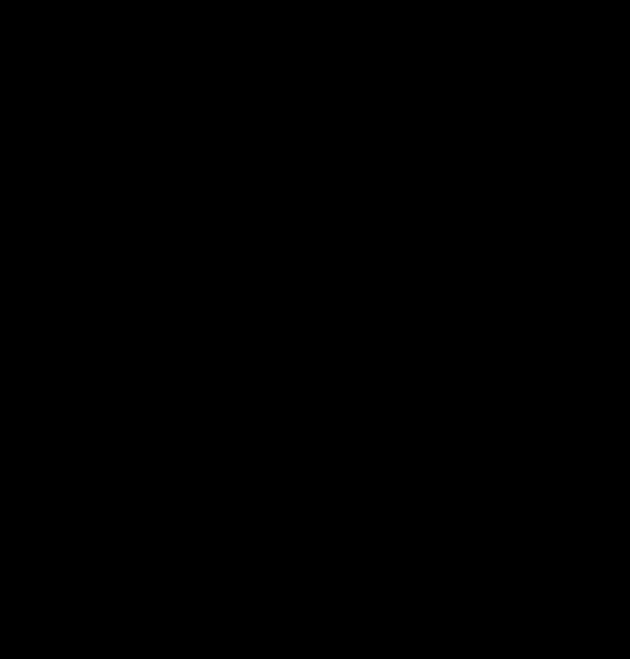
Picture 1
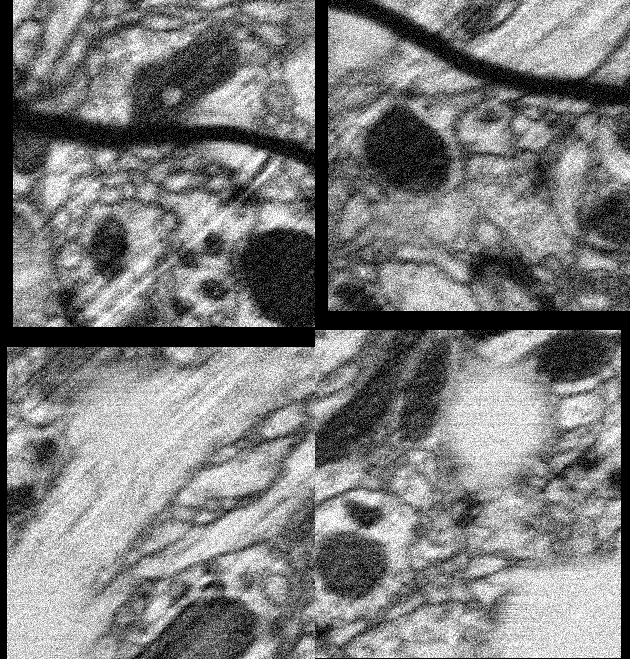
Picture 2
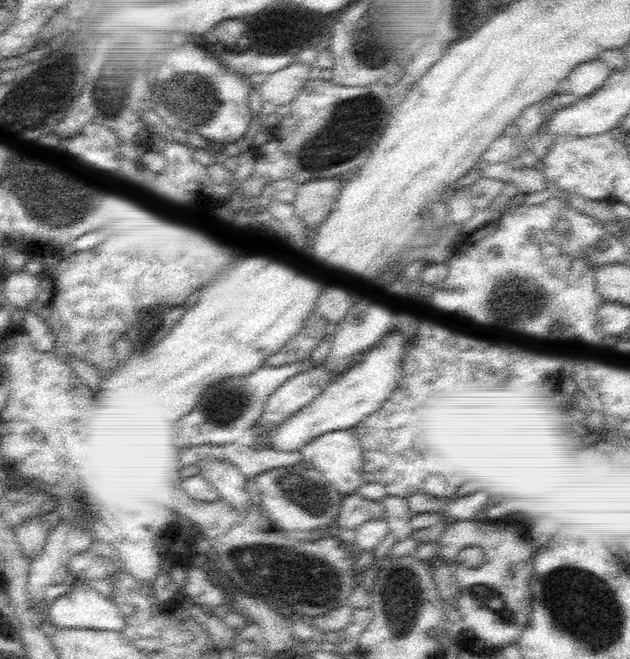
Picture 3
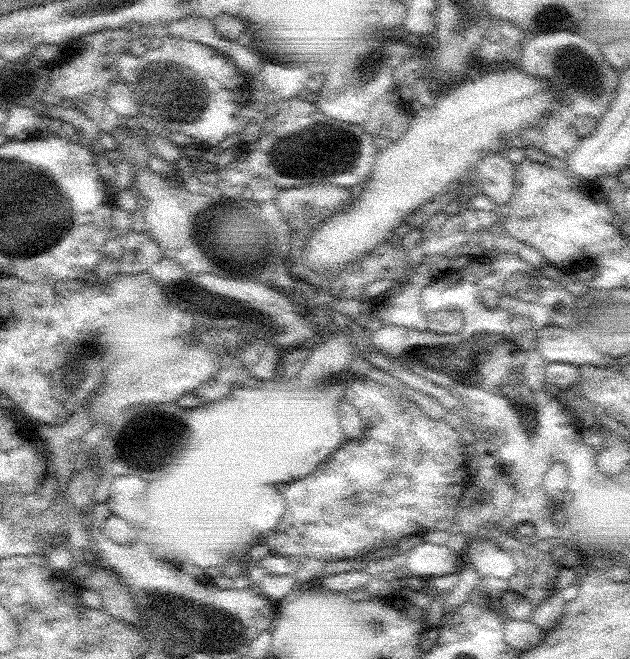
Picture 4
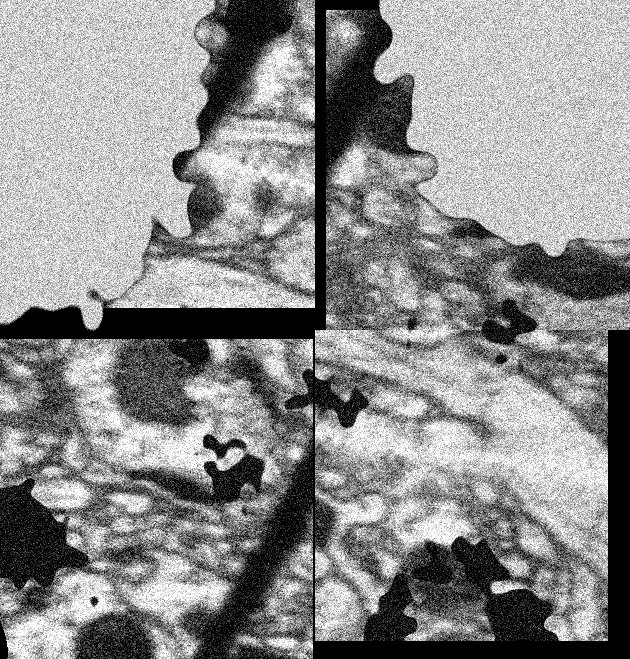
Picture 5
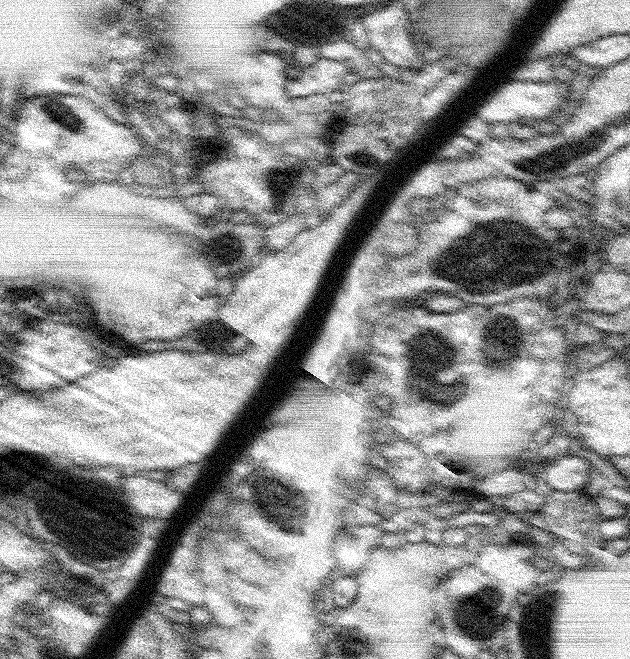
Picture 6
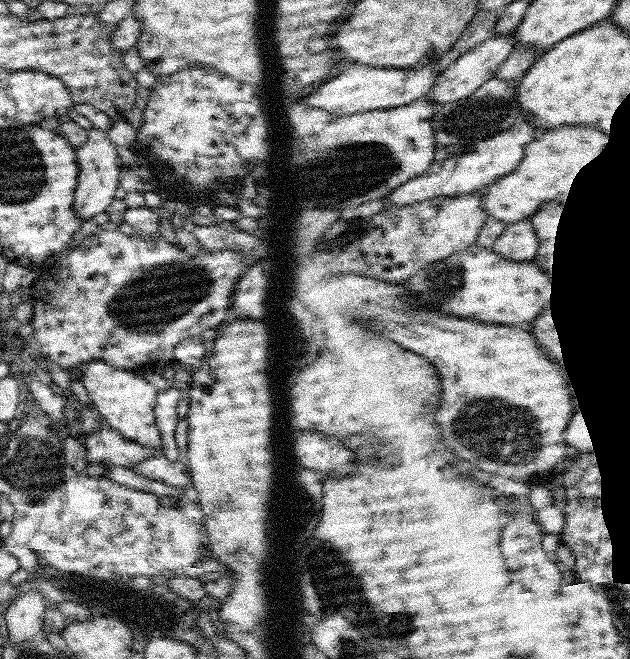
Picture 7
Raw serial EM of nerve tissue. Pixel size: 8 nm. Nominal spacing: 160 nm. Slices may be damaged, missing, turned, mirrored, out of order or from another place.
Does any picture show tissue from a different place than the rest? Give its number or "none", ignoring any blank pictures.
7

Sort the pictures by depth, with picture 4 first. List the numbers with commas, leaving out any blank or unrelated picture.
4, 3, 2, 6, 5

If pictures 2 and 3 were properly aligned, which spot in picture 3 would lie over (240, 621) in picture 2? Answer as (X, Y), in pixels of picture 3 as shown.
(545, 283)

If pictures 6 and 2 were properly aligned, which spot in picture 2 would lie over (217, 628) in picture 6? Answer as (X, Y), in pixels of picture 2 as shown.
(583, 279)

